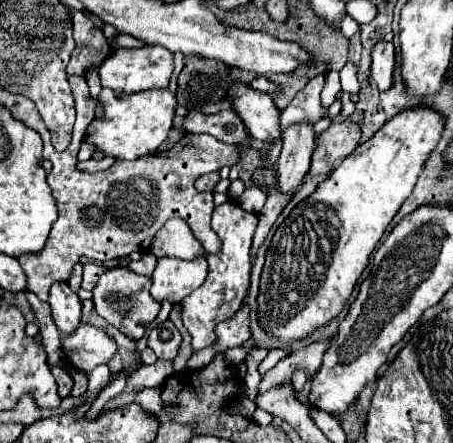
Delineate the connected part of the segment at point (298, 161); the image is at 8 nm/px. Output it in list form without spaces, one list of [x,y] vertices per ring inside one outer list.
[[[292,125],[284,131],[284,145],[278,159],[278,191],[298,191],[304,175],[310,169],[312,153],[314,153],[314,131],[310,125]]]

